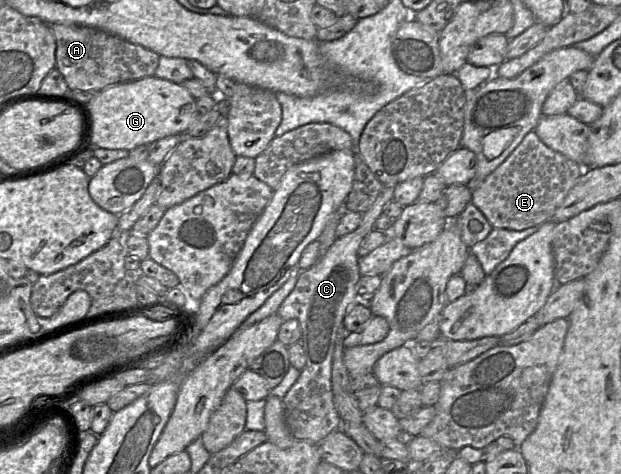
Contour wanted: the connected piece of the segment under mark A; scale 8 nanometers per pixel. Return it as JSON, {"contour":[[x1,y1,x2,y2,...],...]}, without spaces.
{"contour":[[49,25,56,41,57,69,69,90,101,91,111,85,154,76,160,55,107,32,81,25]]}

